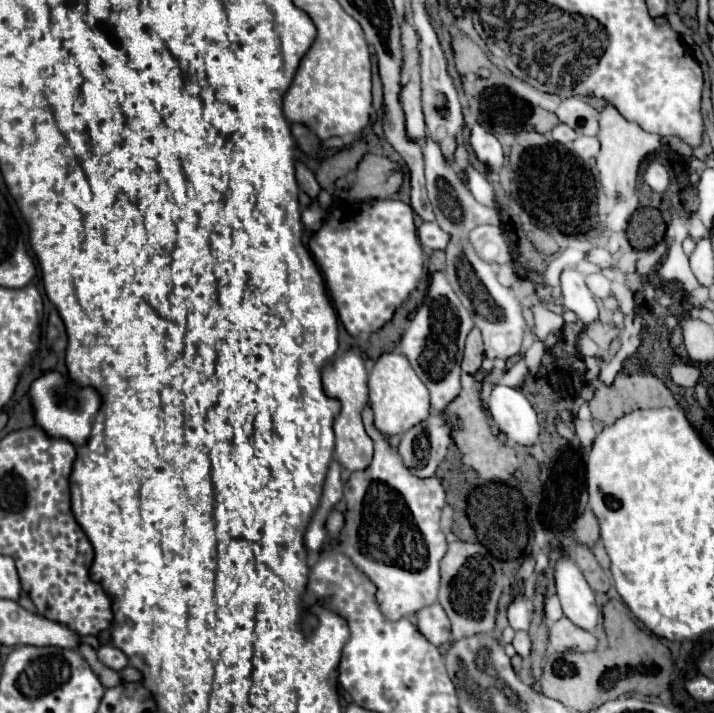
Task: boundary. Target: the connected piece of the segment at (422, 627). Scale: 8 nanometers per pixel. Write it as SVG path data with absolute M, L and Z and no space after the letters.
M434 603L432 607L426 607L424 611L418 611L418 631L436 647L446 645L450 641L450 627L448 617L444 615L444 609Z

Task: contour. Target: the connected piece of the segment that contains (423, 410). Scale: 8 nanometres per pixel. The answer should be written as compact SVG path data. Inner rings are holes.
M384 353L374 363L374 369L368 377L368 387L370 387L370 407L374 411L374 427L386 437L402 435L430 415L428 389L420 381L420 377L412 371L408 359L404 359L402 353Z

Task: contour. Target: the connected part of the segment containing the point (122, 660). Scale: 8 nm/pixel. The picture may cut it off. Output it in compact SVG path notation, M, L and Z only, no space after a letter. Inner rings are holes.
M102 645L102 647L98 647L98 659L100 659L106 667L110 667L110 669L114 669L114 671L122 671L122 669L128 665L126 655L124 655L120 649L112 647L112 645Z

